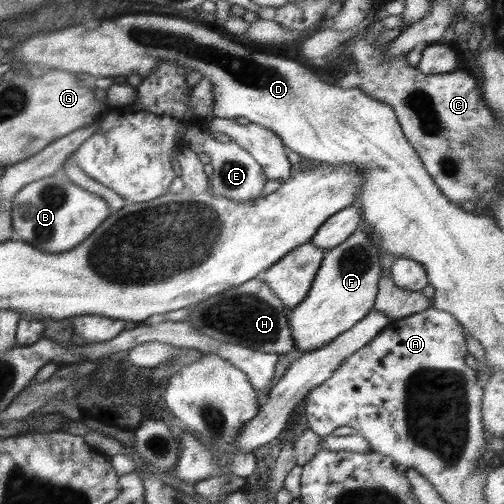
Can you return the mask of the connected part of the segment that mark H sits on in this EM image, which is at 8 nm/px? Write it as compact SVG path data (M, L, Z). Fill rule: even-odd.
M252 278L240 286L224 290L218 296L206 298L198 306L190 306L188 322L202 334L222 342L235 343L265 353L286 354L293 349L289 320L284 314L286 310L287 308L282 305L266 282ZM218 298L222 298L220 306L216 304Z

